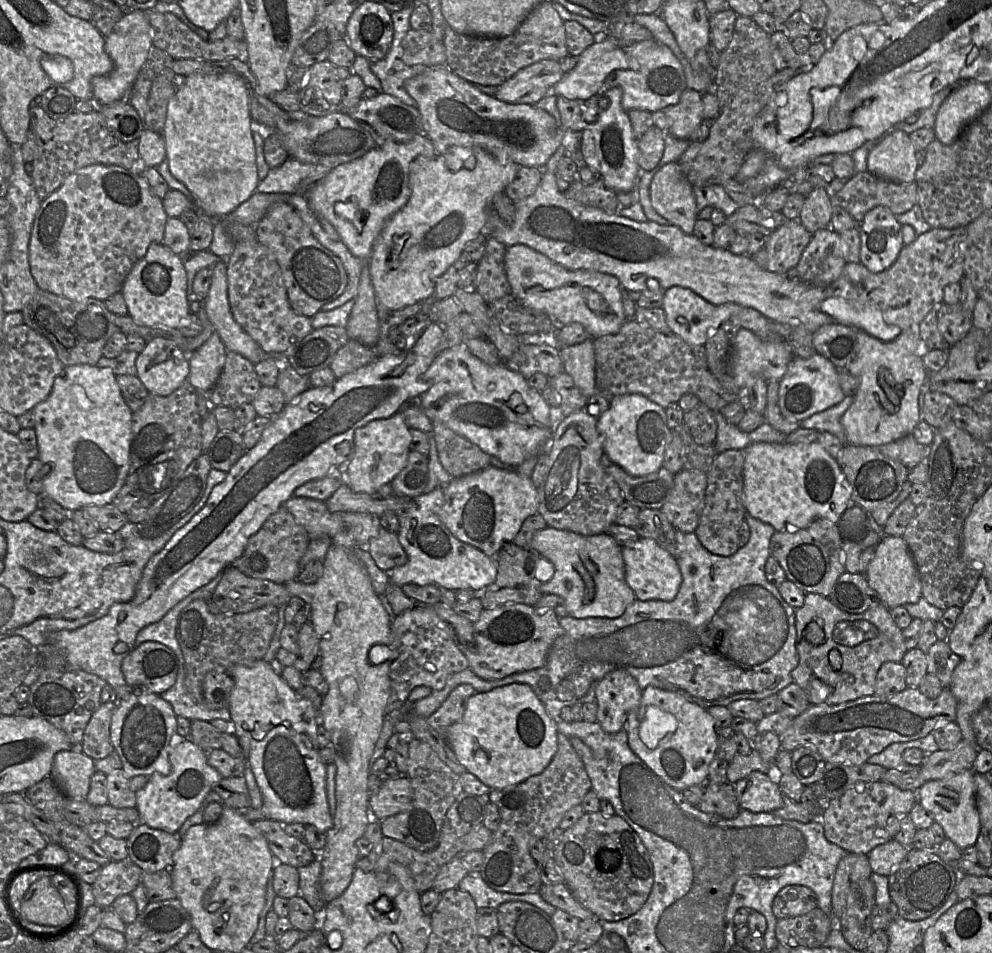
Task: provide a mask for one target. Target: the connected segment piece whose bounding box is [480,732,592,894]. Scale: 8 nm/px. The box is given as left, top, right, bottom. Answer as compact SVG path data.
M558 732L558 749L549 765L540 774L525 781L508 786L504 789L491 789L490 802L494 803L500 812L501 822L493 832L492 839L483 850L484 862L480 876L492 889L512 894L538 893L542 885L537 862L530 854L530 846L537 839L543 839L547 834L559 828L566 812L573 806L581 804L585 795L592 789L590 777L584 762L570 742L570 737Z

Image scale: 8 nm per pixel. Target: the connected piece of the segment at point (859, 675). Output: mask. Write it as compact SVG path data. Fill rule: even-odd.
M806 593L804 605L796 609L796 647L799 663L792 671L793 681L806 691L811 705L810 690L820 688L821 685L831 688L824 701L828 705L874 695L876 676L881 665L885 662L901 662L907 651L902 630L894 622L890 609L884 604L875 605L860 614L851 614L838 608L828 597L817 593ZM812 622L817 623L825 633L825 641L821 645L813 645L806 637L806 630Z

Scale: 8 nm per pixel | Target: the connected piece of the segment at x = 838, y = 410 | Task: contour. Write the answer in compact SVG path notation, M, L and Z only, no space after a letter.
M846 396L837 405L806 418L801 422L801 426L819 432L829 432L835 435L845 446L847 445L847 441L846 433L842 425L842 417L853 402L854 397Z

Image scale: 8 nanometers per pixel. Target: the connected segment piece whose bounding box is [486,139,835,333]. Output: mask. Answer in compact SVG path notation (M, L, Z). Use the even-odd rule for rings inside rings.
M568 140L549 158L542 168L542 177L536 191L529 197L514 203L515 217L511 224L505 223L491 207L488 212L487 236L493 237L505 247L516 244L529 248L548 257L553 262L568 270L592 270L613 275L618 278L622 288L630 291L649 290L647 280L655 278L660 287L653 291L658 294L672 286L689 288L706 301L721 305L734 303L758 310L768 319L782 324L801 324L811 332L816 332L823 325L835 322L821 310L821 303L828 299L828 287L806 284L798 278L786 274L772 273L761 268L749 255L736 255L728 249L706 245L694 234L688 235L674 225L660 225L653 221L638 222L618 213L608 214L602 209L585 206L565 196L557 185L556 170L558 162L566 155Z

